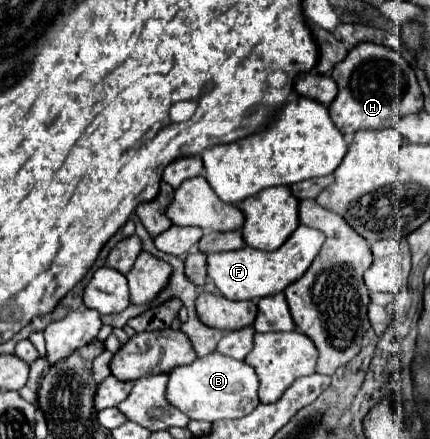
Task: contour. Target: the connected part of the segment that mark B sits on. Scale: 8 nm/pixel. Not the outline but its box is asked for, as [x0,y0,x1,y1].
[166,352,260,422]

